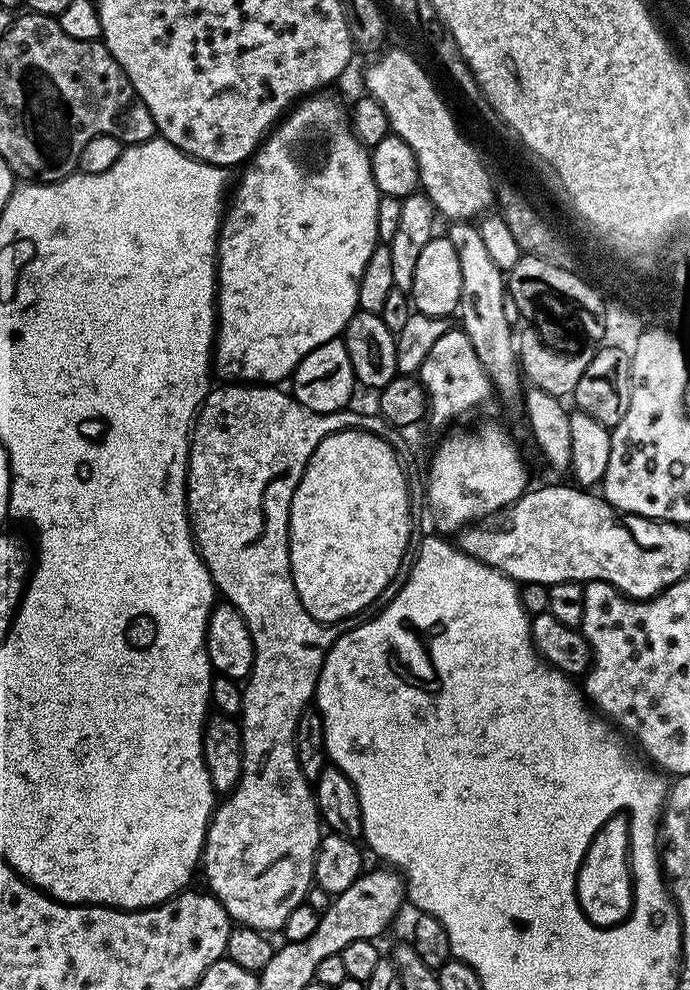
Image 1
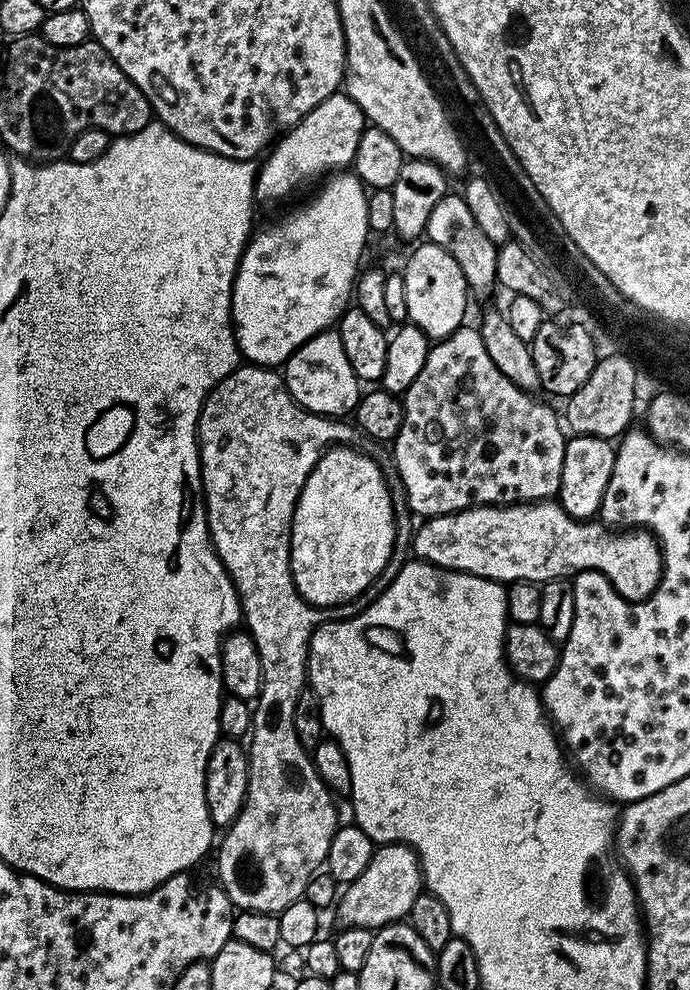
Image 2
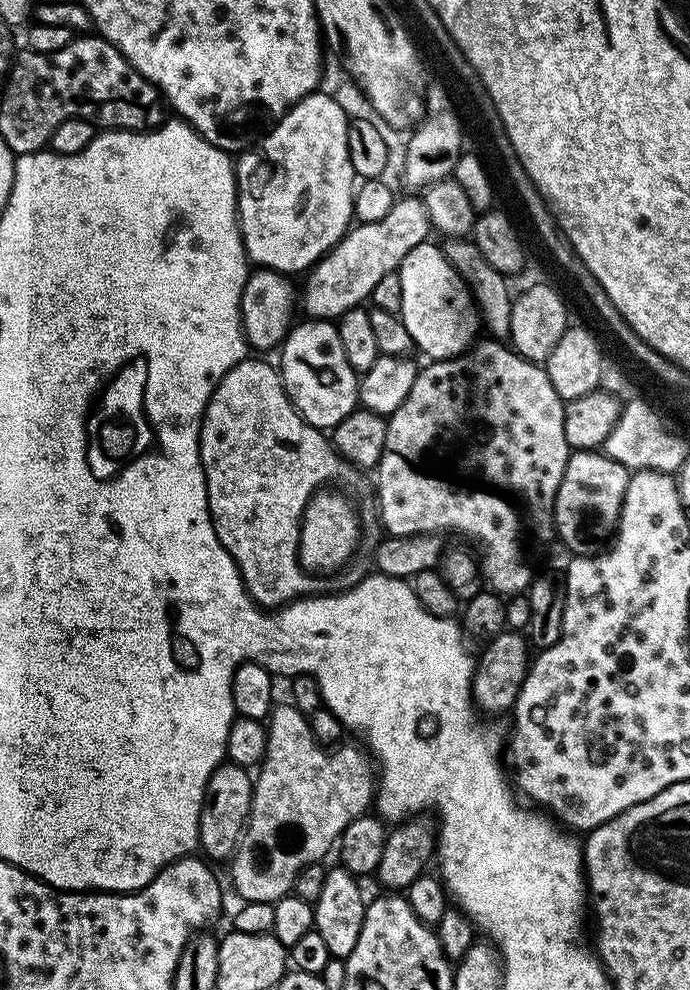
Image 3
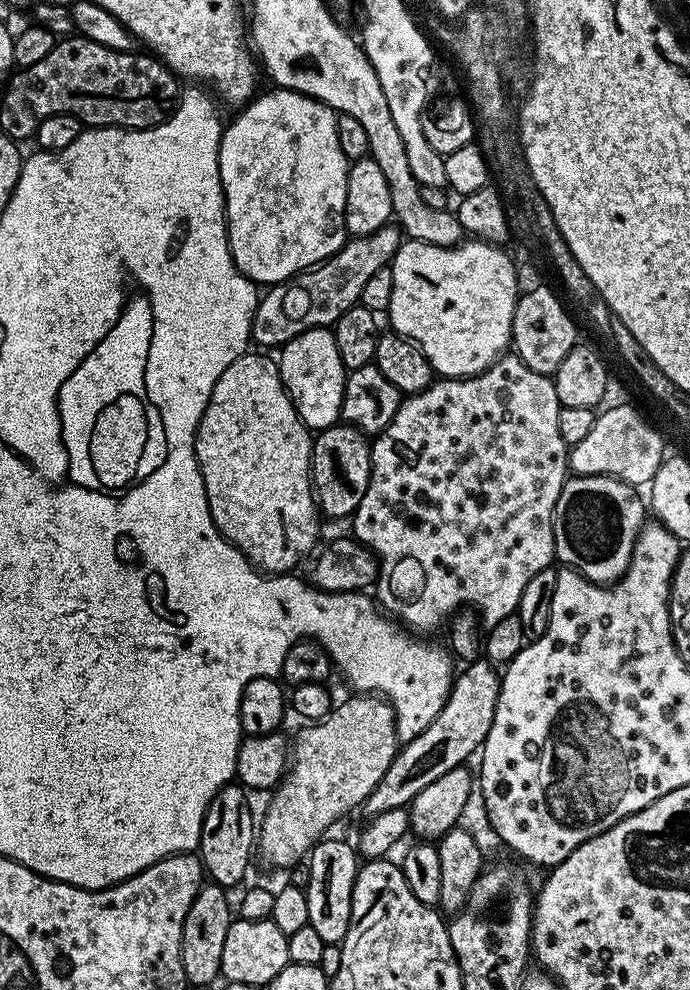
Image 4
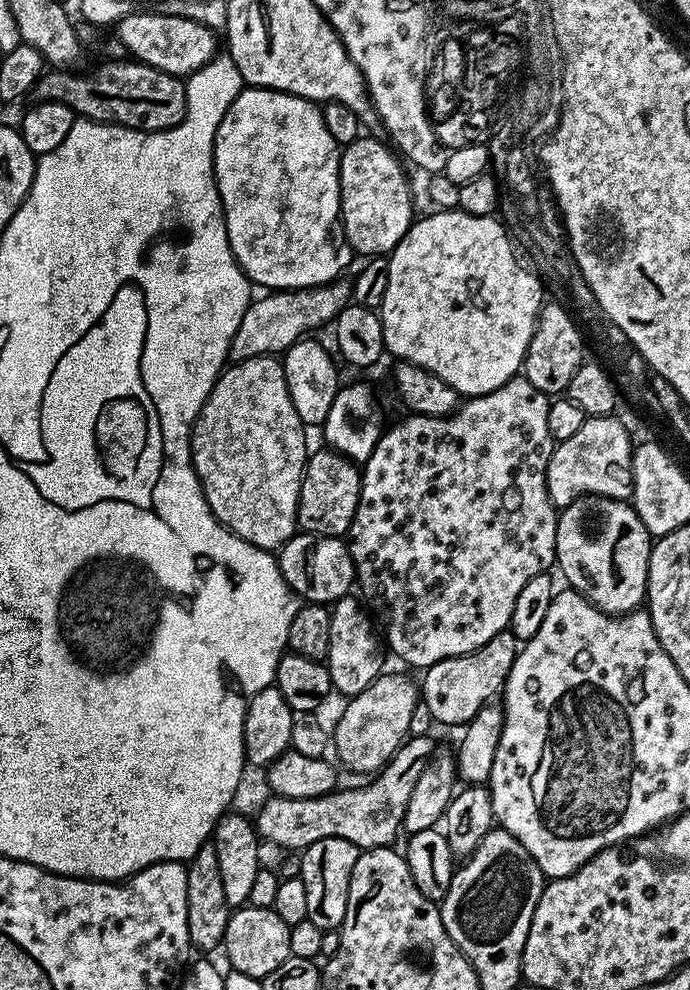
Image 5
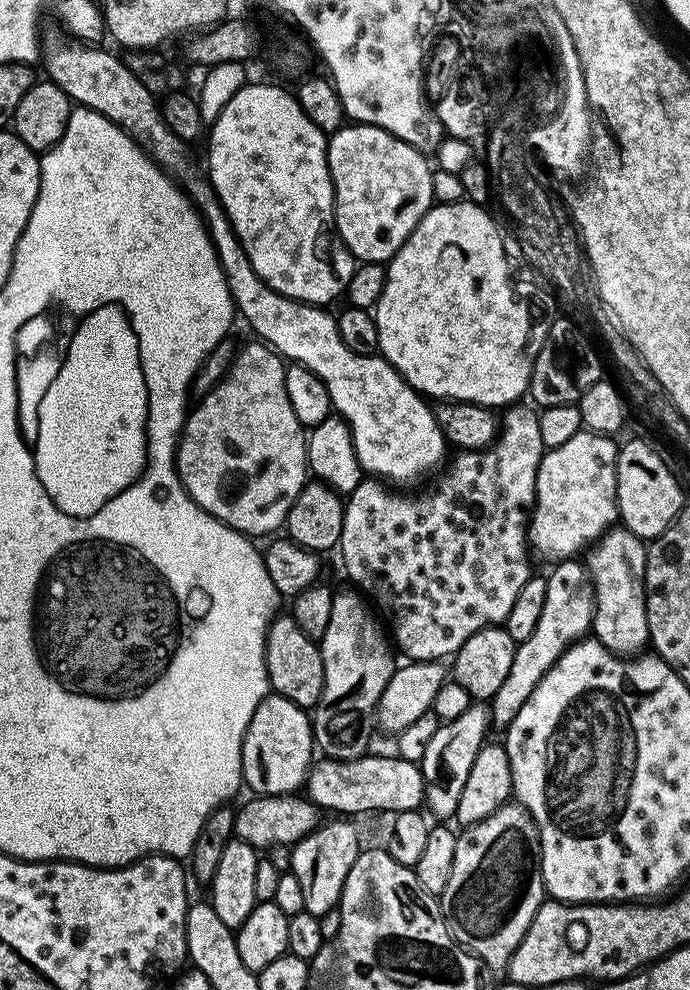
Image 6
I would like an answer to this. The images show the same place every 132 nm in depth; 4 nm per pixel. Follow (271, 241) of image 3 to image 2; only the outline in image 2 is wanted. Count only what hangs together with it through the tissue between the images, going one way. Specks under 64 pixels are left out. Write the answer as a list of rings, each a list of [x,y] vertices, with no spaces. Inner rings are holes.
[[[337,90],[333,96],[314,106],[314,110],[301,118],[299,124],[279,137],[278,143],[267,153],[268,161],[259,165],[255,199],[284,200],[311,180],[319,181],[325,174],[347,169],[355,161],[365,127],[364,111],[343,91]]]

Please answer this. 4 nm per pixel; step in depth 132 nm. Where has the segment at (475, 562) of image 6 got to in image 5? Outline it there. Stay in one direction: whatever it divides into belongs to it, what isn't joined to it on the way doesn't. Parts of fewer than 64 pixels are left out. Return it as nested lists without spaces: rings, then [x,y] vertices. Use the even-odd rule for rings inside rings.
[[[518,374],[518,375],[516,375],[516,376],[515,376],[515,377],[514,377],[514,378],[510,378],[510,382],[506,382],[506,383],[505,383],[505,384],[503,384],[503,385],[502,385],[502,386],[498,386],[498,390],[490,390],[490,394],[482,394],[482,395],[481,395],[481,396],[470,396],[470,397],[467,397],[467,399],[465,399],[465,400],[464,400],[464,401],[463,401],[463,403],[461,403],[461,405],[460,405],[460,407],[459,407],[459,408],[457,408],[457,409],[456,409],[456,411],[455,411],[455,412],[453,412],[453,413],[452,413],[452,415],[450,415],[450,416],[439,416],[439,417],[438,417],[438,418],[430,418],[430,417],[429,417],[429,416],[417,416],[417,415],[415,415],[415,414],[408,414],[408,415],[405,415],[405,417],[406,417],[406,418],[405,418],[405,420],[400,420],[400,421],[398,421],[398,422],[397,422],[397,424],[396,424],[396,425],[394,425],[394,426],[393,426],[393,428],[392,428],[392,425],[391,425],[391,427],[389,427],[389,428],[388,428],[388,429],[387,429],[387,431],[385,431],[385,432],[384,432],[384,433],[383,433],[383,435],[381,435],[381,437],[380,437],[380,441],[379,441],[379,442],[378,442],[378,446],[374,446],[374,454],[370,454],[370,458],[369,458],[369,459],[368,459],[368,460],[365,460],[365,461],[363,461],[363,464],[362,464],[362,475],[361,475],[361,478],[360,478],[360,501],[359,501],[359,502],[358,502],[358,506],[357,506],[357,507],[356,507],[356,513],[355,513],[355,514],[354,514],[354,518],[353,518],[353,519],[352,519],[352,525],[350,525],[350,527],[348,527],[348,531],[347,531],[347,533],[346,533],[346,543],[347,543],[347,545],[348,545],[348,549],[349,549],[349,550],[350,550],[350,554],[351,554],[351,555],[352,555],[352,565],[353,565],[353,566],[355,566],[355,567],[356,567],[356,584],[357,584],[357,585],[358,585],[358,592],[359,592],[359,588],[360,588],[360,592],[361,592],[361,593],[360,593],[360,592],[359,592],[359,595],[360,595],[360,596],[361,596],[361,597],[362,597],[362,600],[363,600],[363,603],[364,603],[364,604],[365,604],[365,605],[367,605],[367,607],[368,607],[368,608],[369,608],[369,609],[370,609],[370,612],[371,612],[371,615],[372,615],[372,616],[373,616],[373,617],[375,617],[375,619],[376,619],[376,620],[377,620],[377,621],[378,621],[378,624],[379,624],[379,627],[380,627],[380,628],[381,628],[381,626],[382,626],[382,627],[384,627],[384,632],[383,632],[383,630],[382,630],[382,636],[383,636],[383,639],[384,639],[384,640],[385,640],[385,641],[386,641],[386,644],[387,644],[387,640],[386,640],[386,639],[388,639],[388,644],[389,644],[389,646],[390,646],[390,647],[392,647],[392,652],[393,652],[393,654],[394,654],[394,655],[396,655],[396,656],[397,656],[397,658],[398,658],[398,659],[400,659],[400,660],[405,660],[405,662],[406,662],[406,663],[408,663],[408,664],[409,664],[409,666],[410,666],[410,667],[412,667],[412,668],[417,668],[417,670],[423,670],[423,669],[426,669],[426,668],[429,668],[429,667],[430,667],[430,666],[434,666],[434,665],[435,665],[435,664],[437,664],[437,663],[438,663],[438,662],[442,662],[442,661],[443,661],[443,660],[445,660],[445,659],[446,659],[446,658],[454,658],[454,657],[455,657],[455,656],[461,656],[461,655],[462,655],[462,654],[466,654],[466,653],[467,653],[467,652],[473,652],[473,651],[474,651],[474,650],[478,650],[478,649],[479,649],[479,648],[481,648],[481,647],[482,647],[482,646],[486,646],[486,642],[490,642],[490,638],[494,638],[494,637],[495,637],[495,636],[497,636],[497,635],[498,635],[498,634],[499,634],[499,632],[502,632],[502,631],[505,631],[505,629],[507,629],[507,628],[508,628],[508,627],[509,627],[509,625],[511,625],[511,622],[512,622],[512,615],[513,615],[513,614],[514,614],[514,602],[515,602],[515,601],[516,601],[516,599],[517,599],[517,598],[518,598],[518,593],[520,593],[520,592],[521,592],[521,590],[522,590],[522,589],[524,589],[524,588],[525,588],[525,587],[526,587],[526,582],[530,582],[530,578],[534,578],[534,577],[535,577],[535,576],[537,576],[537,575],[538,575],[538,574],[542,574],[542,573],[543,573],[543,572],[548,572],[548,571],[549,571],[549,569],[551,569],[551,567],[553,567],[553,565],[555,565],[555,564],[556,564],[556,517],[557,517],[557,515],[558,515],[558,509],[557,509],[557,507],[556,507],[556,505],[555,505],[555,504],[553,504],[553,502],[552,502],[552,499],[551,499],[551,498],[550,498],[550,494],[549,494],[549,493],[548,493],[548,487],[547,487],[547,486],[546,486],[546,470],[547,470],[547,469],[548,469],[548,463],[549,463],[549,462],[550,462],[550,458],[551,458],[551,457],[552,457],[552,449],[553,449],[553,447],[554,447],[554,441],[553,441],[553,439],[552,439],[552,435],[551,435],[551,434],[550,434],[550,422],[549,422],[549,421],[548,421],[548,419],[546,419],[546,414],[547,414],[547,413],[548,413],[548,405],[549,405],[549,403],[550,403],[550,398],[549,398],[549,397],[548,397],[548,395],[546,395],[546,393],[544,393],[544,392],[543,392],[543,391],[542,391],[542,390],[537,390],[537,388],[536,388],[536,387],[535,387],[535,386],[530,386],[530,382],[529,382],[529,381],[528,381],[528,379],[527,379],[527,378],[526,378],[526,377],[525,377],[525,376],[523,376],[523,374]]]

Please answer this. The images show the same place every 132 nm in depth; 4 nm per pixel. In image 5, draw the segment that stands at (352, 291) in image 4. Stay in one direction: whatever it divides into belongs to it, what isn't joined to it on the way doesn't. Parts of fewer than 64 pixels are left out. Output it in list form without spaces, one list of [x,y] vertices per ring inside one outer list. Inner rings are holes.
[[[348,278],[334,280],[330,284],[320,284],[317,288],[297,288],[295,290],[272,290],[264,297],[253,299],[234,338],[230,342],[228,359],[232,364],[246,362],[250,358],[283,354],[305,334],[312,334],[315,328],[323,324],[331,325],[336,315],[350,303],[352,281]]]

